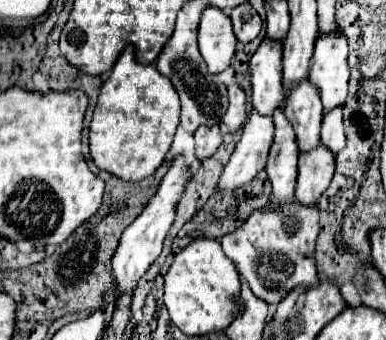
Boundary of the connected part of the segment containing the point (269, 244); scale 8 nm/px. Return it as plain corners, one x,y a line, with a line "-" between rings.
296,200
286,206
268,202
264,208
254,210
234,232
220,238
220,244
224,254
238,266
240,276
250,284
250,290
270,306
276,306
296,286
312,288
318,284
314,262
318,230
318,206
304,206

